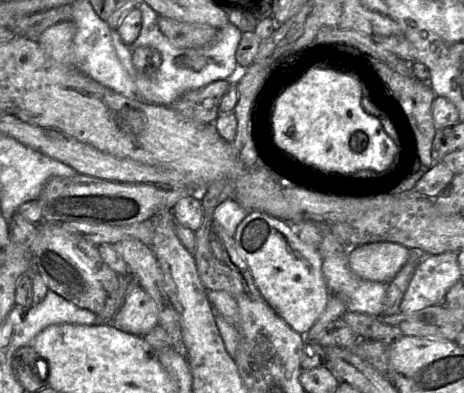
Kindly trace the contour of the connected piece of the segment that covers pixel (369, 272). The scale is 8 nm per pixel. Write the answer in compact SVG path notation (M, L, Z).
M373 242L351 248L349 266L364 280L389 283L411 259L412 251L393 242Z

